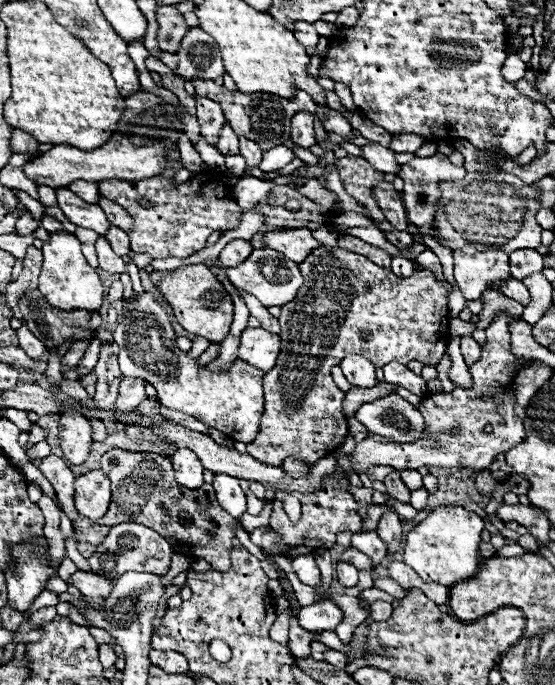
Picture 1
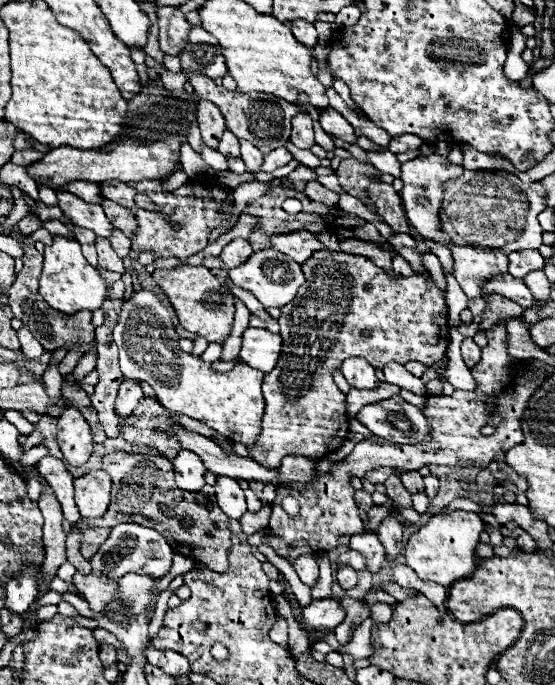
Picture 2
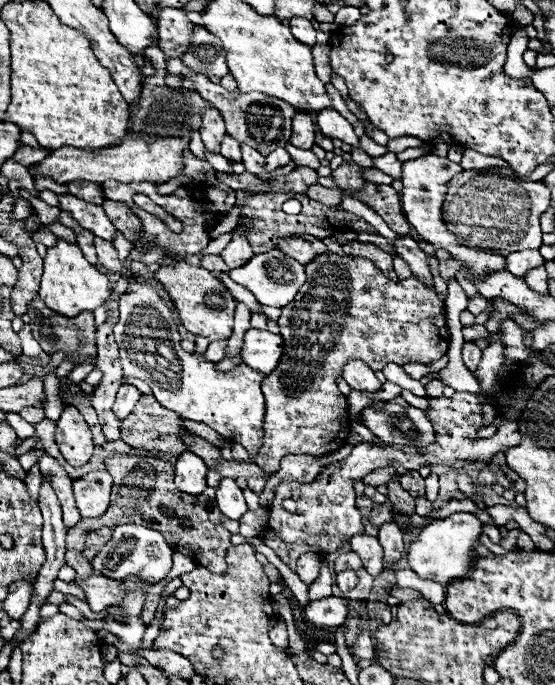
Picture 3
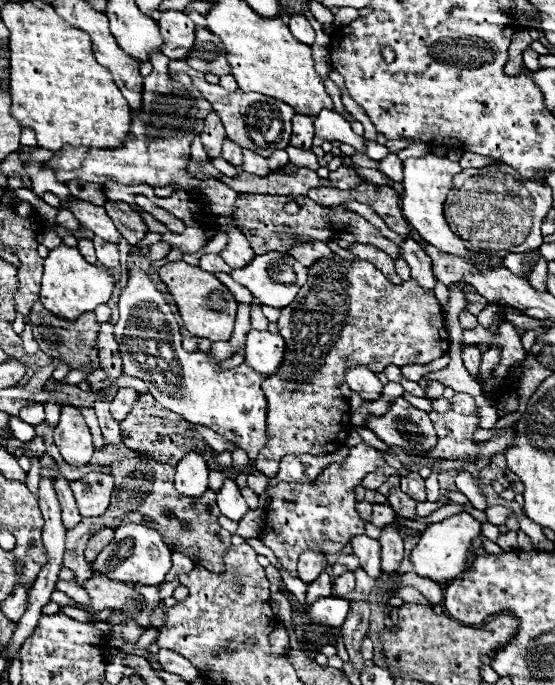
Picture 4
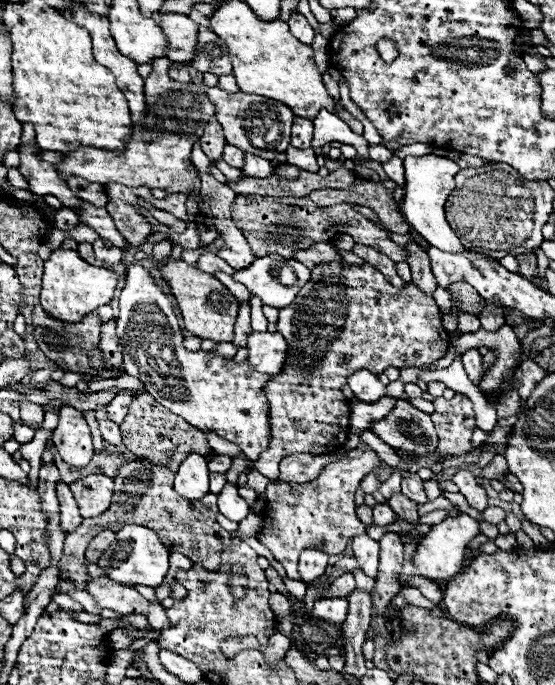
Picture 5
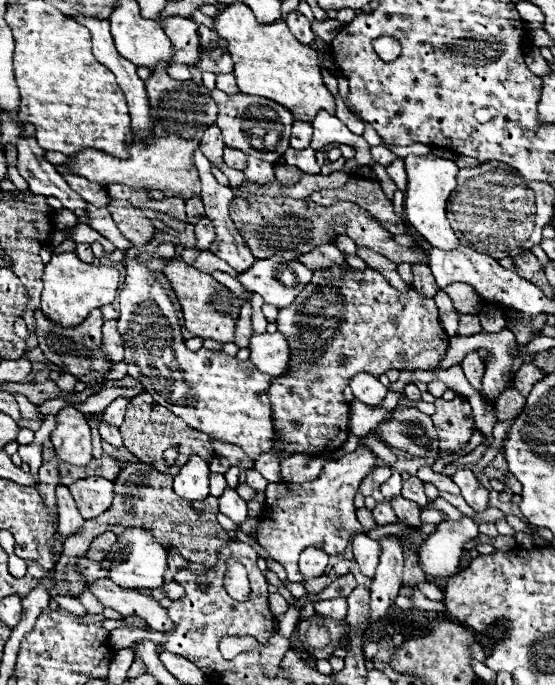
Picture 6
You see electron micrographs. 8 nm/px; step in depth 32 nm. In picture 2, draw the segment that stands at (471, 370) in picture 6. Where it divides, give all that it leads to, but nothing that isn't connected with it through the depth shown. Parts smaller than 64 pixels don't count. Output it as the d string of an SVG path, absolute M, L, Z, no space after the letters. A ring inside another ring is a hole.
M466 338L462 342L462 356L464 356L464 362L466 362L468 368L474 368L478 364L478 360L480 360L480 348L474 344L474 340Z

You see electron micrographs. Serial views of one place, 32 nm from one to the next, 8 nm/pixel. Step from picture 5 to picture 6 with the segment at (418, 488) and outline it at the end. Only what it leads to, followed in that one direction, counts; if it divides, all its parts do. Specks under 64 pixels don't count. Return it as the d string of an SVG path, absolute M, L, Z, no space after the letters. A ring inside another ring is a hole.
M410 476L410 480L402 482L402 496L416 502L418 506L426 506L428 498L424 494L424 482L416 476Z

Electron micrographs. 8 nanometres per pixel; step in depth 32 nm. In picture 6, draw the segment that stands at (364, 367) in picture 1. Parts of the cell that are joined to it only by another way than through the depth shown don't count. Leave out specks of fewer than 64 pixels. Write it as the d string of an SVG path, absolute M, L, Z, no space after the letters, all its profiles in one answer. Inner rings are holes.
M360 372L356 374L352 380L350 380L350 388L354 392L354 398L362 404L366 404L368 408L378 408L382 406L382 400L388 392L388 388L384 384L378 382L378 378L366 374L366 372Z

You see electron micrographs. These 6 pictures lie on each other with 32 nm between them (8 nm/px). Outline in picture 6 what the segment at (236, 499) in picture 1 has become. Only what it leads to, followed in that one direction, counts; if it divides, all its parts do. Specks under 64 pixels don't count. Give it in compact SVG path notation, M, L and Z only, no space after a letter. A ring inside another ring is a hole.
M226 488L224 494L218 498L218 502L220 502L220 512L232 518L236 524L242 524L248 518L246 502L236 494L236 490Z

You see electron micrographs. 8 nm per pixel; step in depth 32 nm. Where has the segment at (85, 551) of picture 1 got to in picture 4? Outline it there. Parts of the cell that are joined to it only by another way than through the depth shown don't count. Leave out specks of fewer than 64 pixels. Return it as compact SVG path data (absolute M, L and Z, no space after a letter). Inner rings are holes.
M104 528L104 530L100 530L98 534L94 534L90 540L88 540L88 546L86 546L86 552L84 552L84 556L86 556L86 560L88 562L94 562L96 560L96 556L108 546L108 542L112 542L114 540L114 530L110 530L110 528Z

